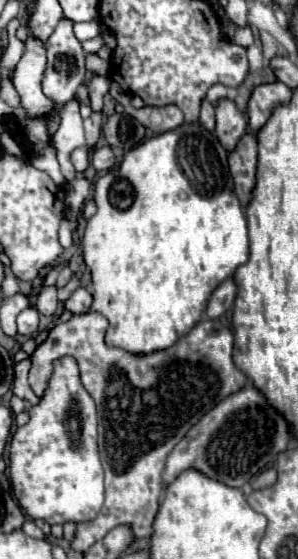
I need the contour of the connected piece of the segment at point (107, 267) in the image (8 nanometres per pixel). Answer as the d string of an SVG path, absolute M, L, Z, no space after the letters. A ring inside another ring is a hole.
M185 122L173 130L157 134L155 138L153 136L147 138L137 148L131 148L123 156L123 162L117 168L111 168L107 174L103 174L95 182L95 204L97 204L97 212L87 222L85 236L83 236L83 254L85 254L85 264L91 270L91 278L93 278L93 296L95 296L93 310L103 314L109 320L109 328L107 328L107 336L105 336L109 346L119 346L119 348L125 348L127 352L135 352L135 354L147 354L147 352L165 350L165 348L173 346L179 336L185 336L201 320L201 314L205 310L207 298L211 296L211 292L225 278L233 276L233 272L241 264L245 264L245 260L249 260L247 220L245 220L241 204L233 192L233 180L231 180L229 166L227 166L227 150L221 146L221 142L215 138L213 132L203 128L201 122L191 122L191 124Z

